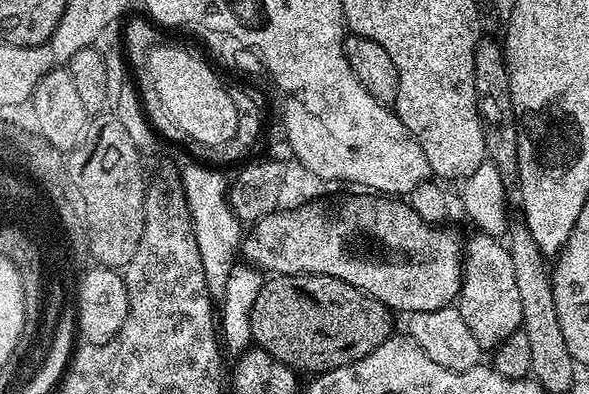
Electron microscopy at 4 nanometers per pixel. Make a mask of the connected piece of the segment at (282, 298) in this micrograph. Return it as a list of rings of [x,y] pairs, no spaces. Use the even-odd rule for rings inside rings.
[[[277,274],[263,283],[257,300],[254,301],[250,312],[251,341],[291,370],[305,370],[308,376],[315,376],[339,366],[354,364],[362,360],[362,356],[374,352],[378,344],[393,337],[392,318],[393,311],[384,303],[369,296],[365,290],[354,288],[343,278],[325,274]]]

